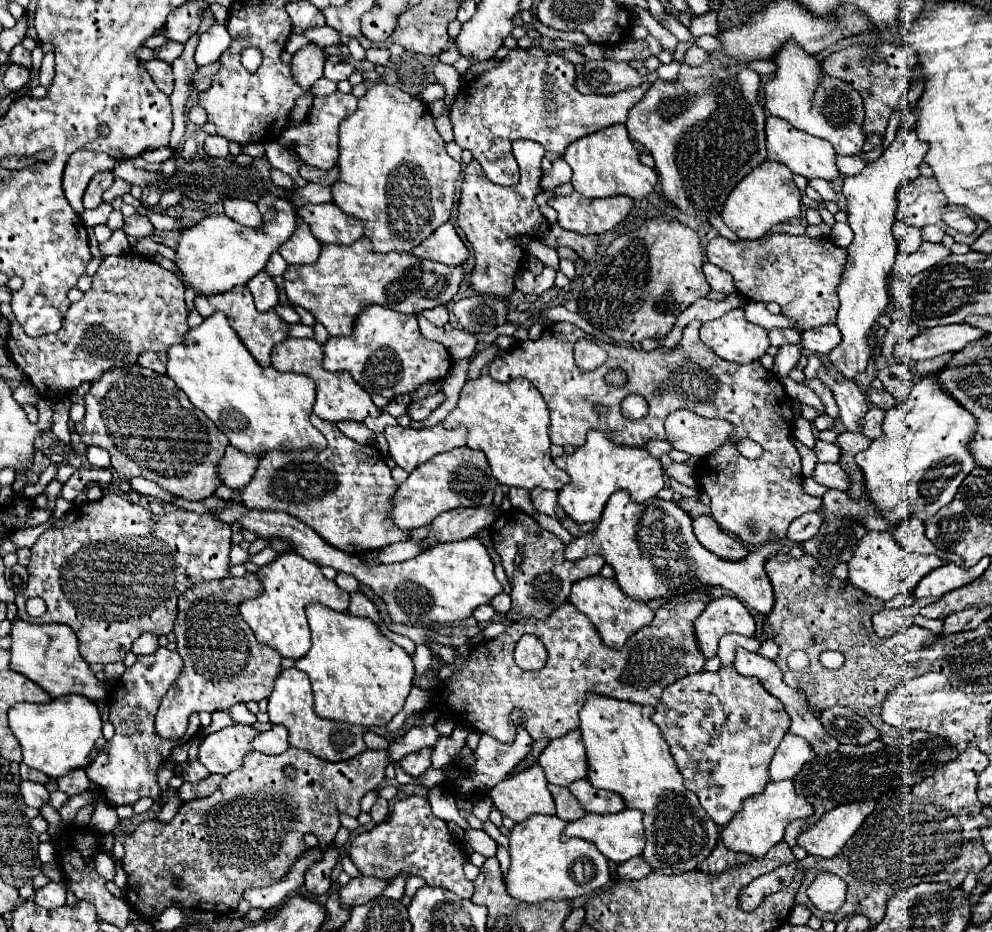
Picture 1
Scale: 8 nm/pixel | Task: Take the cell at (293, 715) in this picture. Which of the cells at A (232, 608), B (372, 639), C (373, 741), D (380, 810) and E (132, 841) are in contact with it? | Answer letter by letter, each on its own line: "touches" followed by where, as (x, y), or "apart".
A: touches (273, 684)
B: touches (313, 703)
C: touches (364, 740)
D: apart
E: touches (325, 759)

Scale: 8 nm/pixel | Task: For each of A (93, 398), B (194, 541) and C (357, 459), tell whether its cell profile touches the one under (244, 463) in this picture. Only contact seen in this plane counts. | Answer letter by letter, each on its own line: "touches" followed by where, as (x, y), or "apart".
A: touches (218, 464)
B: apart
C: touches (253, 473)

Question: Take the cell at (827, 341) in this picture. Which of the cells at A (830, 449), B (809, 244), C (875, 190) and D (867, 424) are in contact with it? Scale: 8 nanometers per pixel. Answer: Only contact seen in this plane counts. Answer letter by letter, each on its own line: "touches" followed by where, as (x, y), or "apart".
A: apart
B: touches (816, 326)
C: touches (840, 335)
D: apart

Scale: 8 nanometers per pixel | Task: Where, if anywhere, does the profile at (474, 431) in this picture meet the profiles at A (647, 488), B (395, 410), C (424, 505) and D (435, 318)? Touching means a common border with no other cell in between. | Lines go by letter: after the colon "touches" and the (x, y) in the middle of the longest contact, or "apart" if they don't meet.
A: touches (564, 471)
B: apart
C: touches (486, 461)
D: apart

